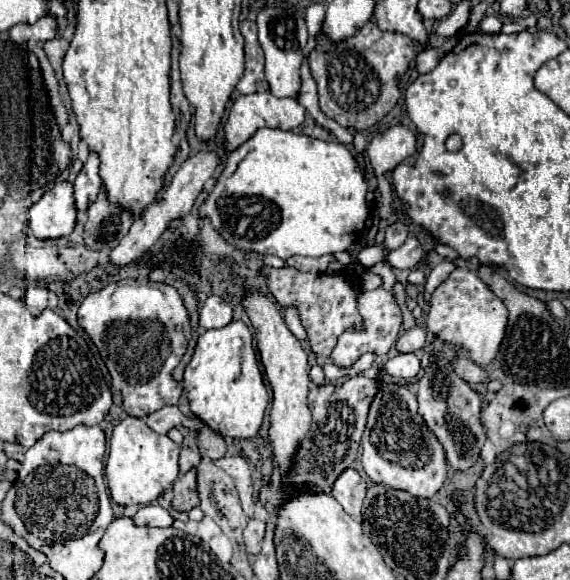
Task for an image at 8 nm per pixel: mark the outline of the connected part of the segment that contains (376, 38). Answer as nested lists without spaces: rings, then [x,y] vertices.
[[[369,20],[355,36],[339,44],[333,44],[319,34],[309,64],[313,78],[317,80],[321,112],[337,124],[357,132],[375,126],[397,104],[401,96],[397,78],[405,74],[411,60],[415,60],[411,38],[397,32],[377,30],[373,20]]]

